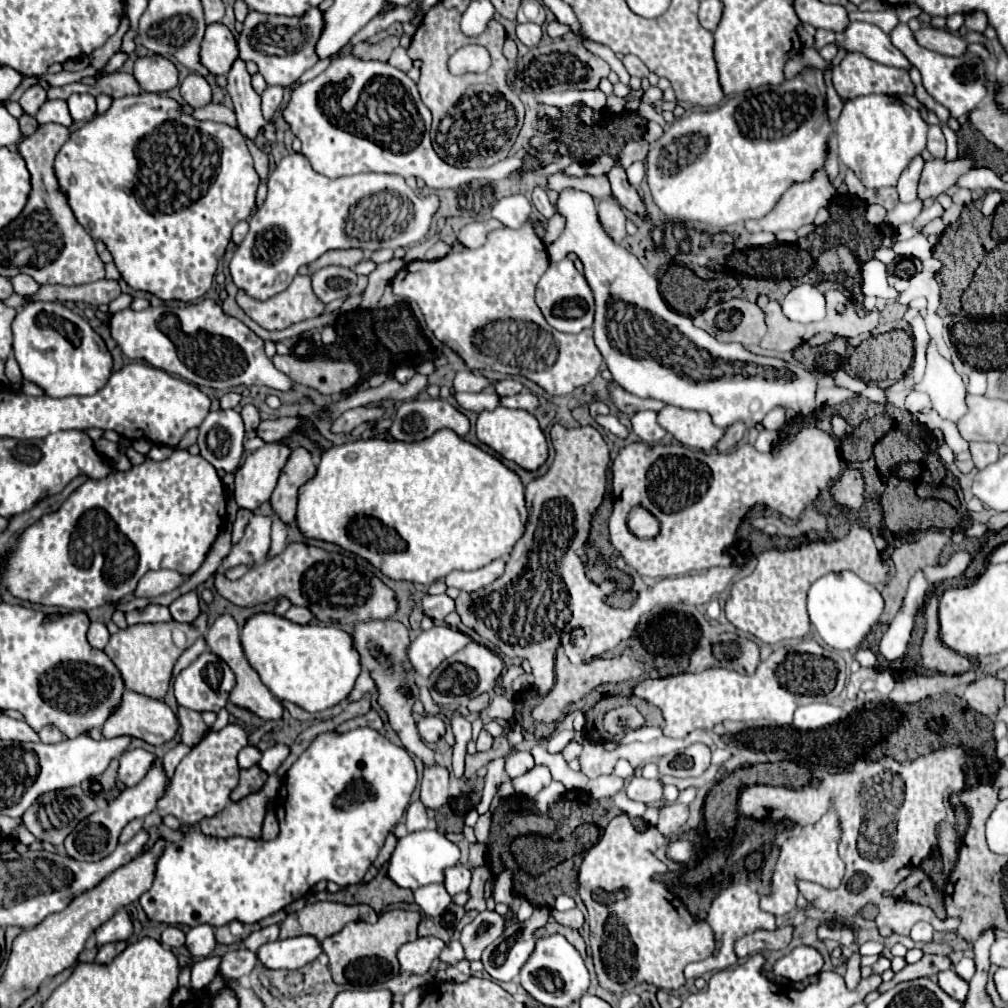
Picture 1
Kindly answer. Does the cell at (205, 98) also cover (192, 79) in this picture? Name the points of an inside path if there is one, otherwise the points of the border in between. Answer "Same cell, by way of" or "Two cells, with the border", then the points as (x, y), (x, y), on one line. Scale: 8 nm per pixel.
Same cell, by way of (202, 87)

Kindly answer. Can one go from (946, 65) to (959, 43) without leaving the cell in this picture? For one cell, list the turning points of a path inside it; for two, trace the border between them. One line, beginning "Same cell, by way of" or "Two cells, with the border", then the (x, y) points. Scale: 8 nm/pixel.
Two cells, with the border (913, 29), (912, 35), (916, 38), (917, 44), (927, 48), (927, 50), (932, 50), (945, 56), (961, 56), (961, 54), (967, 51)

